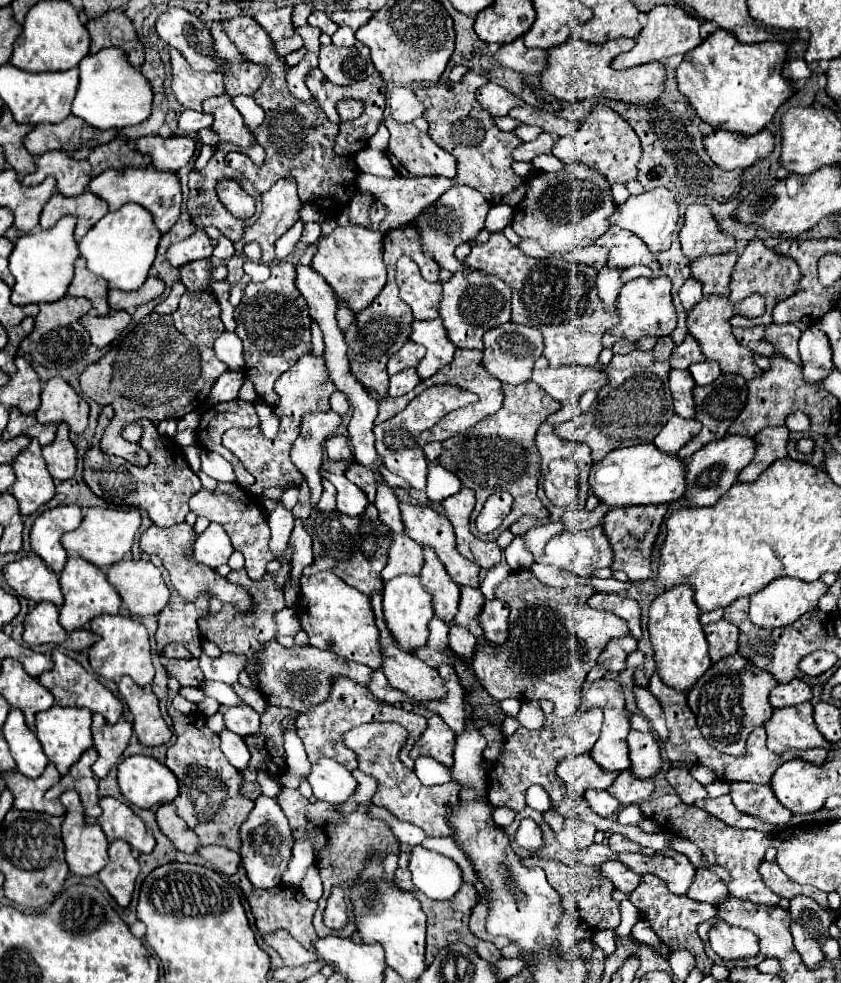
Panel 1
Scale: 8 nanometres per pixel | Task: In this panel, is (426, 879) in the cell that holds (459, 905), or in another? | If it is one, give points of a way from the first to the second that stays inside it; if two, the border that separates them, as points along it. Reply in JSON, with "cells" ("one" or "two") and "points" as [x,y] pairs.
{"cells":"two","points":[[408,868],[415,887],[421,890],[429,899],[438,902],[452,899],[464,882]]}

